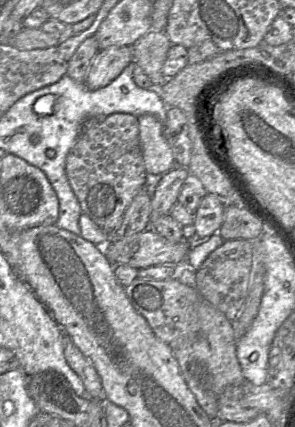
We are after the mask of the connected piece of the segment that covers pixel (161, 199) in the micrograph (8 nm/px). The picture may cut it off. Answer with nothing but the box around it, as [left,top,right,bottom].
[150,165,191,243]

